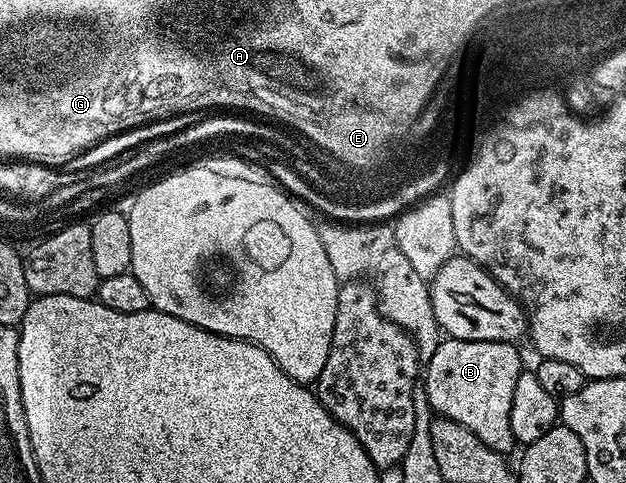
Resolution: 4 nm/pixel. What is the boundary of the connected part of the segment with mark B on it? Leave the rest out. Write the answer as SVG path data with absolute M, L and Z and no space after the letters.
M446 338L439 344L436 354L432 354L432 358L424 364L424 387L433 411L439 417L472 430L476 438L483 440L492 450L503 454L510 454L510 451L516 448L512 434L512 394L516 390L520 374L524 371L522 356L514 348L517 347L513 343Z

